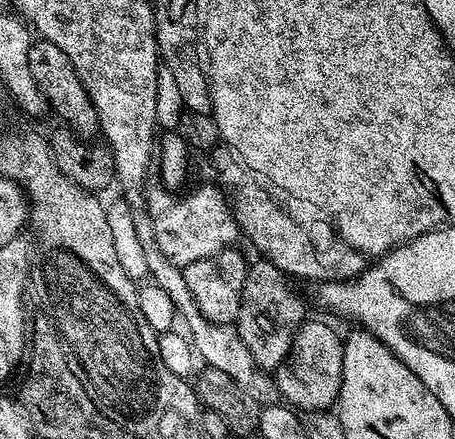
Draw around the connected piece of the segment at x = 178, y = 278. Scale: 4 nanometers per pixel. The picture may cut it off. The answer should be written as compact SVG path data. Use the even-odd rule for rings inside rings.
M141 215L136 218L134 223L135 231L138 235L138 241L142 244L143 255L146 257L146 267L148 276L152 284L163 287L167 295L171 295L171 303L175 310L176 316L185 320L184 328L191 338L191 344L195 350L196 356L201 357L206 366L223 371L228 378L233 379L248 395L260 403L269 403L278 396L277 387L274 384L274 378L266 370L260 369L259 366L251 359L251 353L247 351L245 340L239 336L233 325L220 325L211 323L199 311L195 299L191 299L191 291L187 291L184 272L180 268L172 265L167 257L163 255L159 247L156 246L155 231L153 222L148 216Z

